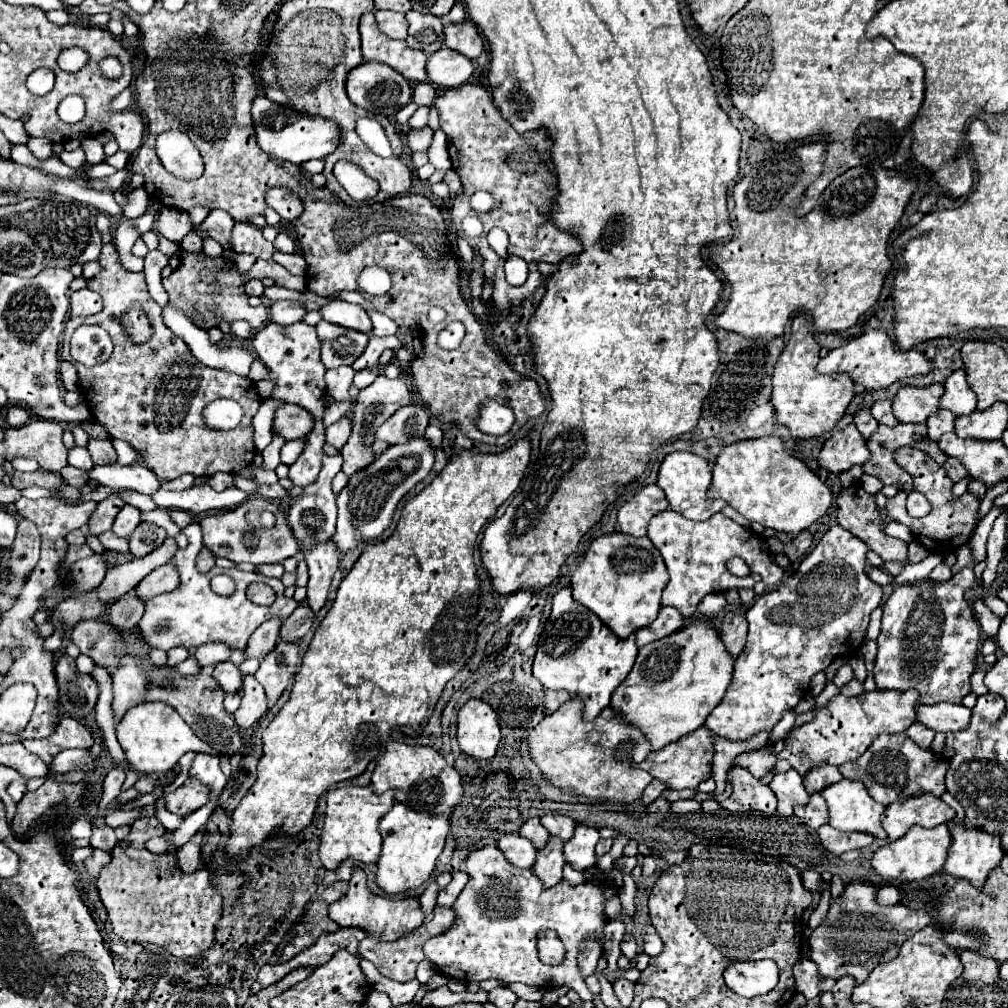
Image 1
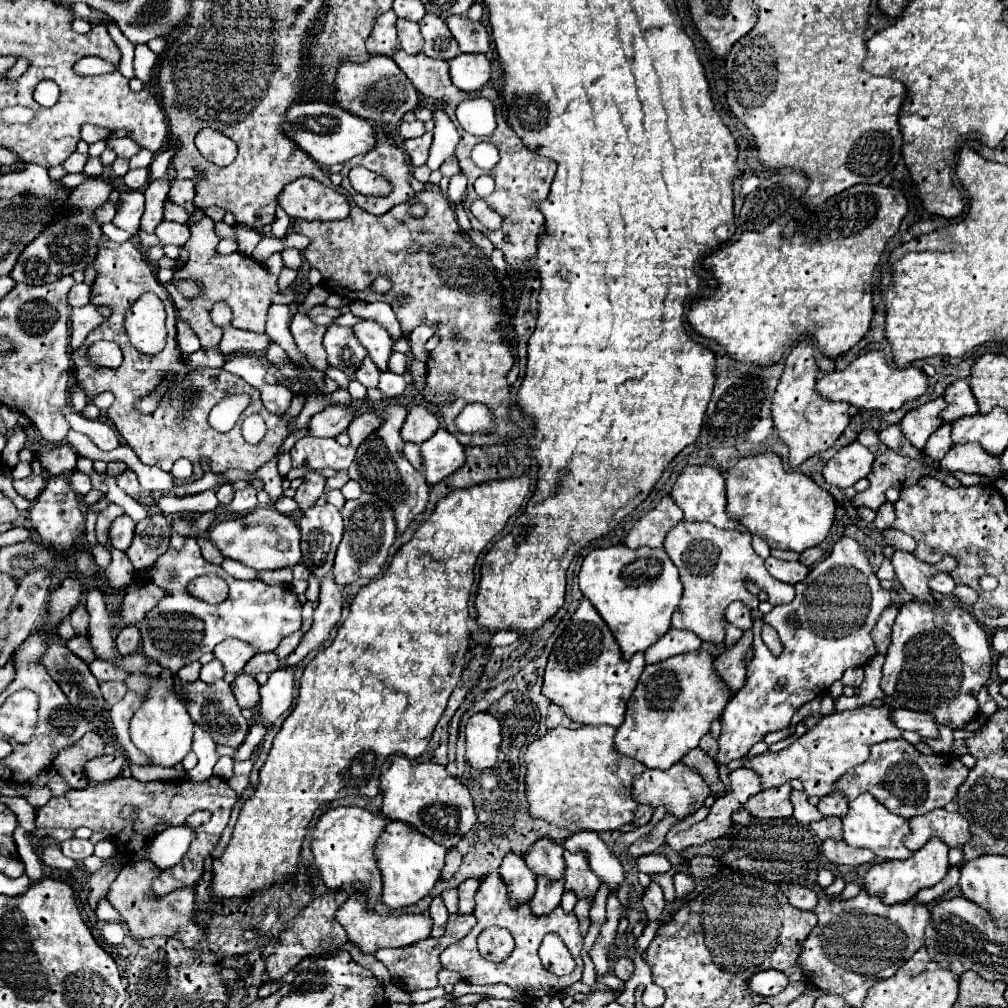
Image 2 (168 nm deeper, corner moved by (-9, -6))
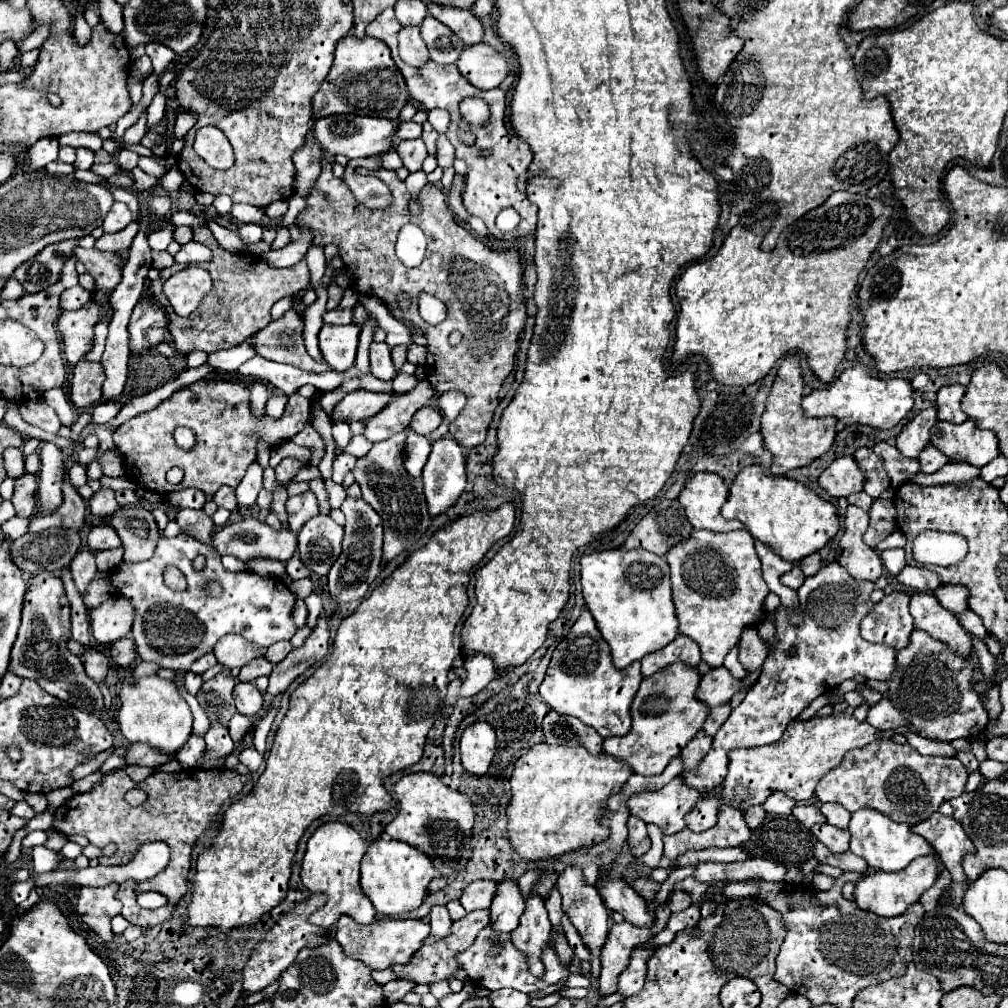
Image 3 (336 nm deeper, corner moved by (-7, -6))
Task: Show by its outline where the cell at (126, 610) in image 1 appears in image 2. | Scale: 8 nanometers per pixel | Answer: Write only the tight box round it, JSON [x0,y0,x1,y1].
[116,625,140,655]

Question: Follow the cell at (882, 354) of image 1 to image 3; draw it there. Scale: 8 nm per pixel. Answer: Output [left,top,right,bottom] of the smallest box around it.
[802,365,912,429]

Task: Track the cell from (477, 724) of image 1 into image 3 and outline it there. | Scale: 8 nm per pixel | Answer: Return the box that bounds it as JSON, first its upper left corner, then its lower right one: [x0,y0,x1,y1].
[460,721,496,777]

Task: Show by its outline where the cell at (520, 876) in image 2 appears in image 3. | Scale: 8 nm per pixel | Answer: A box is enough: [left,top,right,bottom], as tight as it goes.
[490,879,524,933]

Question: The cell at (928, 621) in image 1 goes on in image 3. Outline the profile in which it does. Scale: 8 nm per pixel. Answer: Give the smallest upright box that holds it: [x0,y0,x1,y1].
[888,629,990,743]

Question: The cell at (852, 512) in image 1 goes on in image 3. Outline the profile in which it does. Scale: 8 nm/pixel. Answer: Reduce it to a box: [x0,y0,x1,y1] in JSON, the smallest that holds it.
[910,593,972,657]

